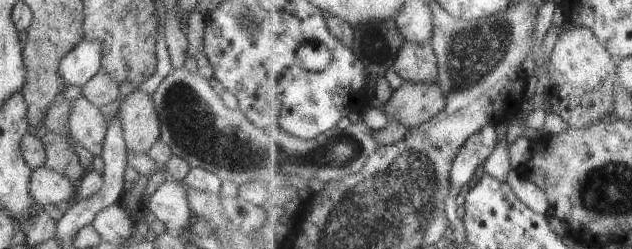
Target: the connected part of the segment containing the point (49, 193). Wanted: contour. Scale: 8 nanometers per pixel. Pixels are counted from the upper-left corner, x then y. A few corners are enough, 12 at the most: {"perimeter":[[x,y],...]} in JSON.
{"perimeter":[[44,166],[28,175],[40,206],[71,202],[77,184]]}

